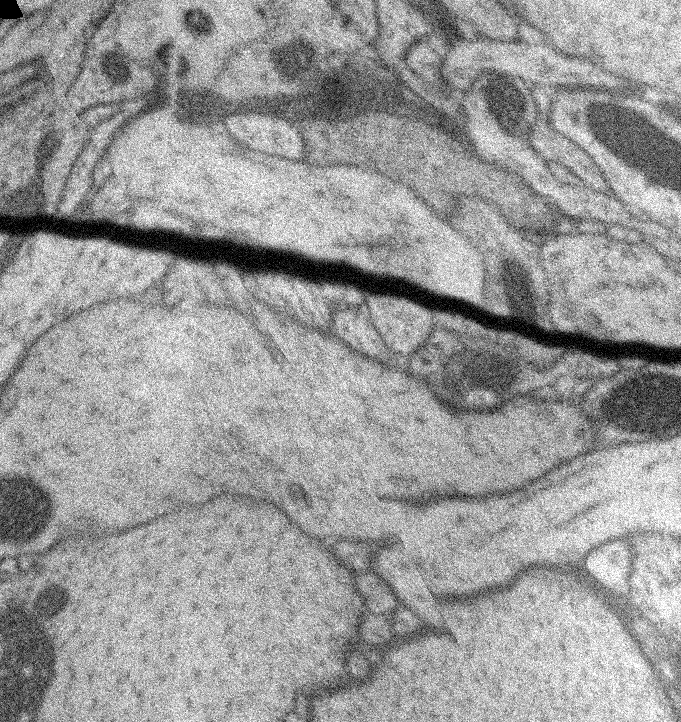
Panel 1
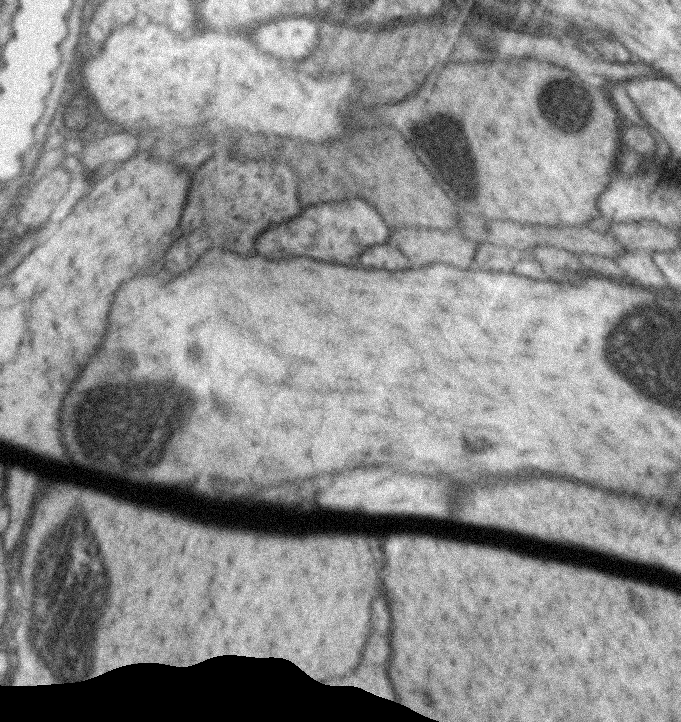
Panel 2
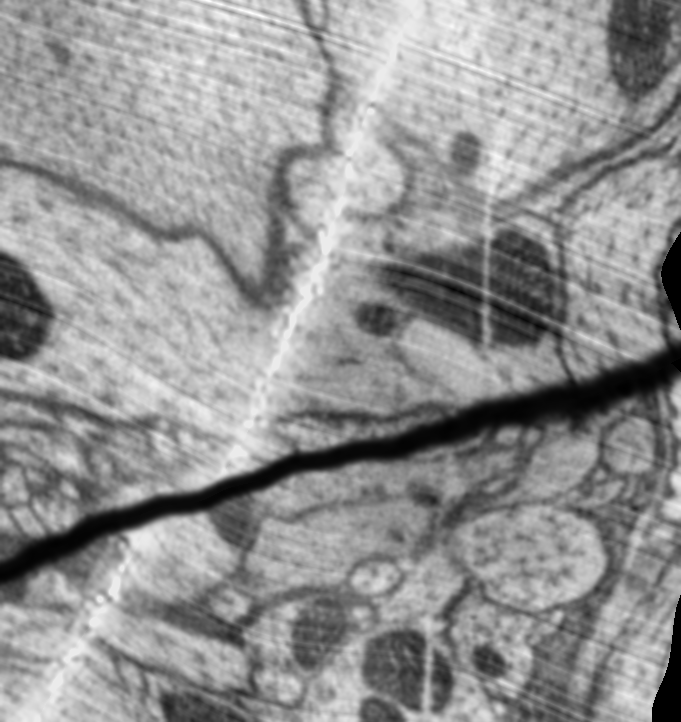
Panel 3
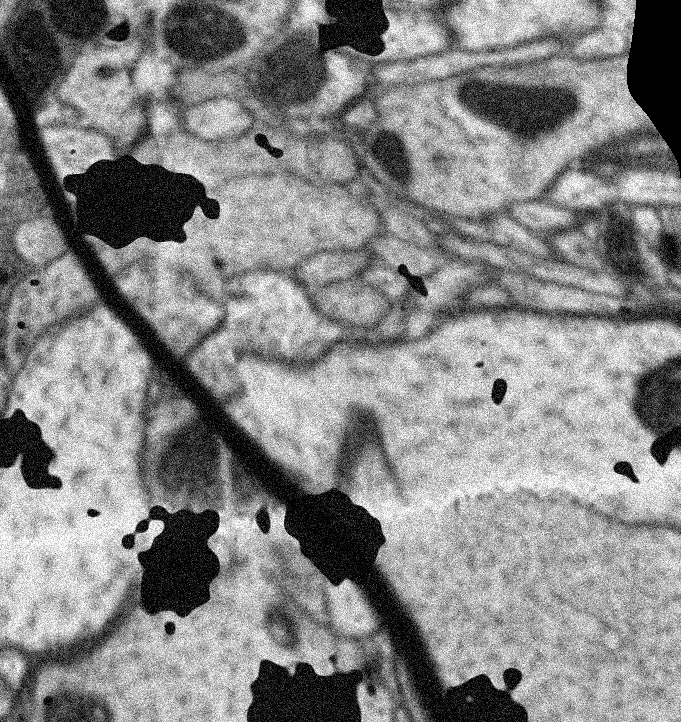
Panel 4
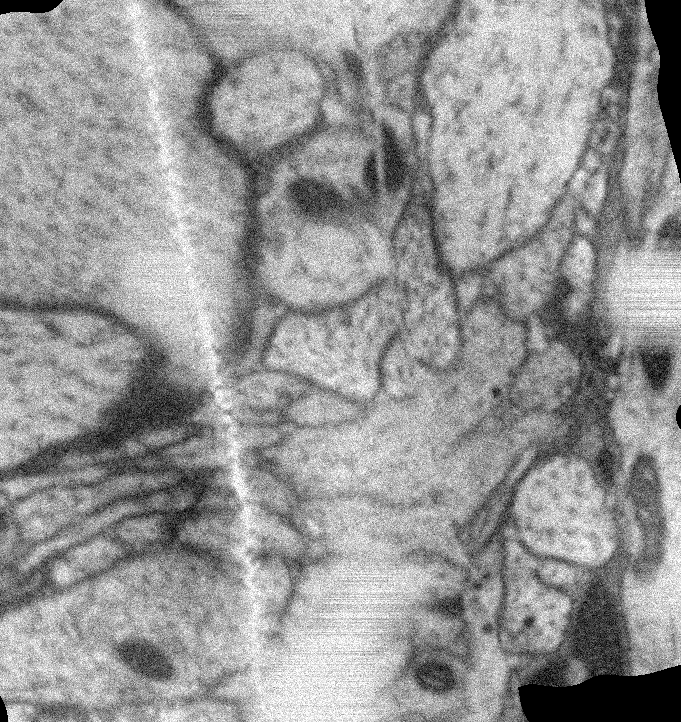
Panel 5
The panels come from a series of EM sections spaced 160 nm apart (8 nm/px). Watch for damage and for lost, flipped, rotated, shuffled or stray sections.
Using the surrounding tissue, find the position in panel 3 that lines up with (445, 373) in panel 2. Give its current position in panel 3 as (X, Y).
(235, 342)

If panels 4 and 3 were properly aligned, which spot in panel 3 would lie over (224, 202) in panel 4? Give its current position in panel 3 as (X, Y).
(371, 481)

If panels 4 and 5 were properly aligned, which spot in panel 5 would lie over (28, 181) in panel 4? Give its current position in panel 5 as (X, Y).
(587, 434)

